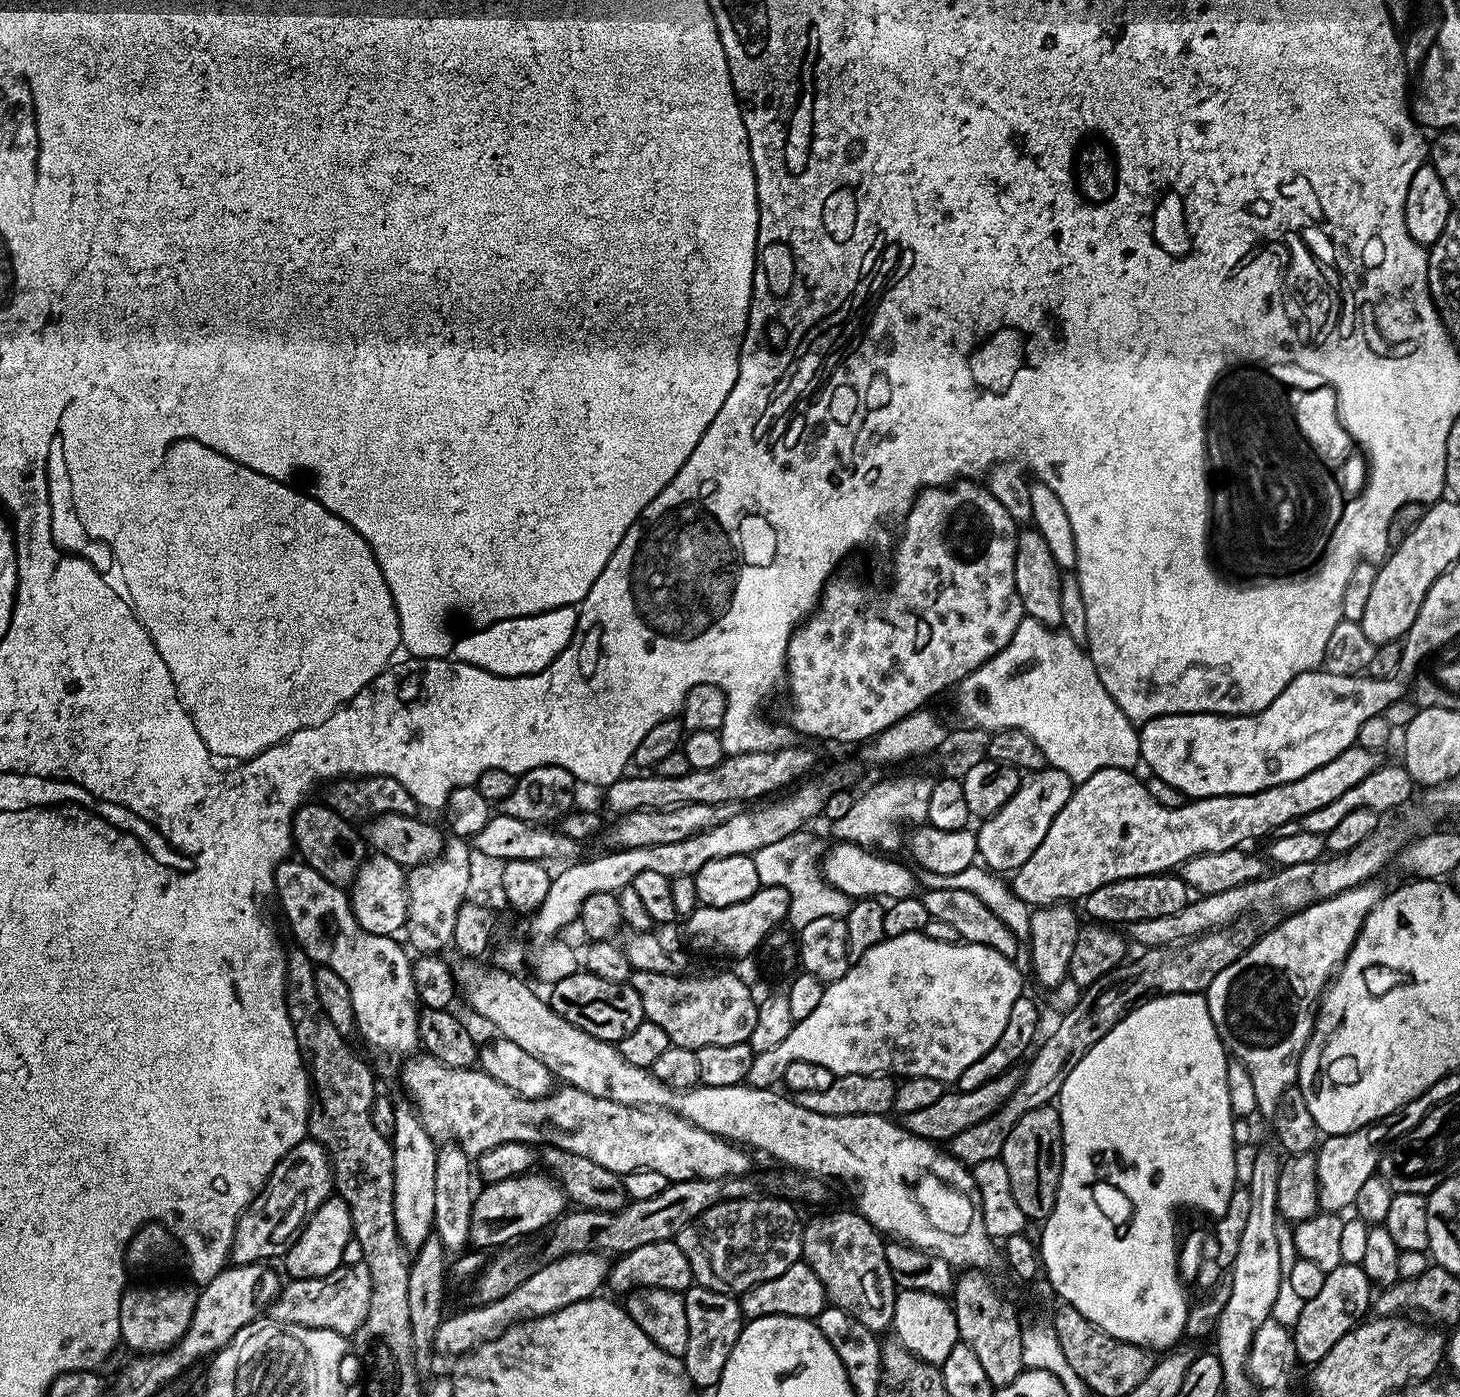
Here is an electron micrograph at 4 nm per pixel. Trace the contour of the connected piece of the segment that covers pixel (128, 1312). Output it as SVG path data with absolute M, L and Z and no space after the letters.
M156 1282L153 1288L129 1287L120 1300L120 1338L127 1342L132 1336L136 1354L164 1354L188 1334L196 1318L197 1289L184 1284Z

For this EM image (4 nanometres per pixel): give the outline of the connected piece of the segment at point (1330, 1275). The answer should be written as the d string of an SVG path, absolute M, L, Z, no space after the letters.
M1341 1263L1334 1270L1324 1273L1322 1291L1315 1298L1303 1301L1299 1305L1296 1325L1291 1325L1292 1351L1295 1359L1307 1366L1314 1366L1341 1338L1369 1315L1374 1300L1374 1285L1366 1270L1359 1264Z

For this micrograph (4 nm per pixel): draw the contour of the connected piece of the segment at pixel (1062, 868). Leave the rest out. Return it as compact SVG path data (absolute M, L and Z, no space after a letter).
M1353 746L1342 750L1338 758L1330 758L1326 766L1318 766L1318 770L1302 774L1302 778L1294 778L1294 782L1282 782L1282 786L1270 786L1254 794L1192 798L1177 808L1167 808L1154 802L1154 798L1148 793L1147 783L1143 779L1139 780L1131 771L1100 769L1073 787L1072 797L1066 802L1066 806L1062 806L1062 810L1058 810L1058 818L1054 818L1054 823L1050 825L1046 838L1042 838L1038 850L1030 854L1029 860L1018 871L1011 873L1012 893L1029 906L1080 902L1094 890L1098 890L1098 886L1106 886L1122 878L1168 874L1198 854L1214 854L1238 848L1247 845L1247 840L1263 841L1279 833L1280 828L1291 820L1300 821L1306 814L1314 814L1314 810L1342 798L1346 790L1358 786L1362 778L1370 778L1370 774L1374 774L1374 770L1381 767L1380 758L1380 752Z

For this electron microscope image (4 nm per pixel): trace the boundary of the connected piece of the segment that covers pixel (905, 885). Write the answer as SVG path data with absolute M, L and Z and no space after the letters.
M836 842L832 846L823 853L822 875L826 883L842 894L853 898L883 898L888 902L917 895L918 876L911 867L908 869L896 860L883 860L883 855L856 844Z

